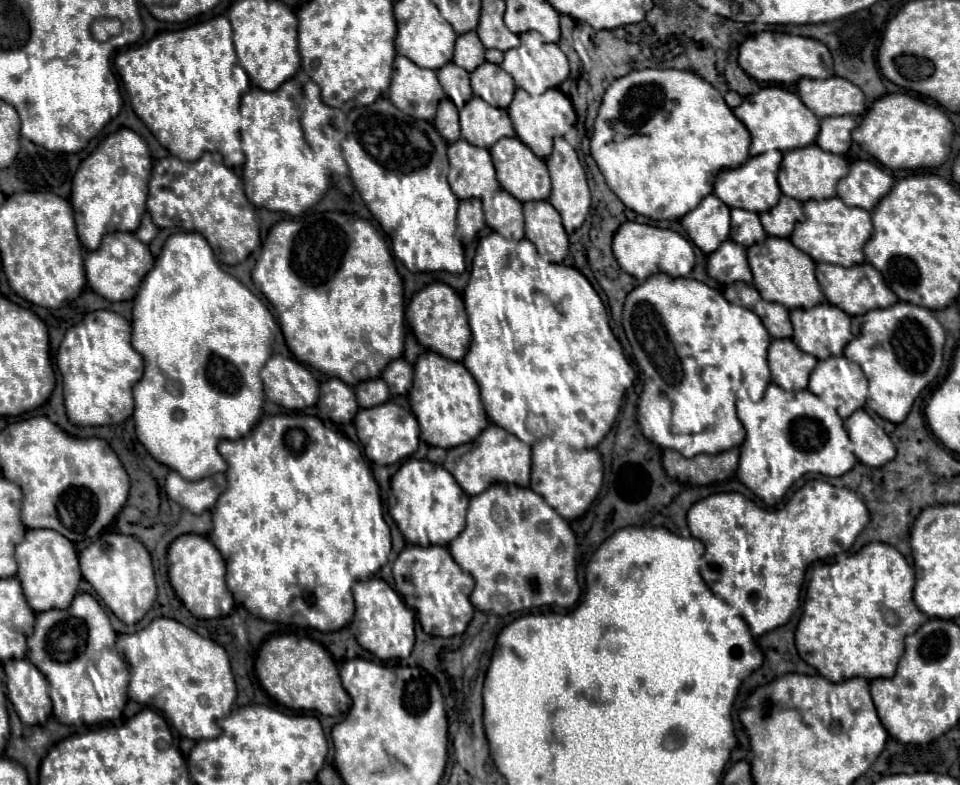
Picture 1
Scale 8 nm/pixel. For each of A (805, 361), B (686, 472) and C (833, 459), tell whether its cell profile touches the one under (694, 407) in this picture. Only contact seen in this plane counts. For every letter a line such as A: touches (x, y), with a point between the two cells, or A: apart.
A: touches (767, 360)
B: touches (699, 454)
C: touches (740, 422)

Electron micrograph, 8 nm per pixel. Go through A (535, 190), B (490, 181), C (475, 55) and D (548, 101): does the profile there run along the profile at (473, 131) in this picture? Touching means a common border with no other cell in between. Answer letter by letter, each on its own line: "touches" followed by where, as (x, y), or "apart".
A: touches (499, 139)
B: touches (474, 144)
C: apart
D: touches (511, 121)

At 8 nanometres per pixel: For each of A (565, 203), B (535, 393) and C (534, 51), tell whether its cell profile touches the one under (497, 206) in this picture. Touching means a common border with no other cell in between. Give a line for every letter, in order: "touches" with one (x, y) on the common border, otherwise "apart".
A: apart
B: touches (507, 237)
C: apart

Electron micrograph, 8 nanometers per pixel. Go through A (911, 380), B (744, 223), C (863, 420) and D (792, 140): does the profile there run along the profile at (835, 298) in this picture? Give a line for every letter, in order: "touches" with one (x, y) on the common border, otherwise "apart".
A: touches (875, 308)
B: apart
C: apart
D: apart

